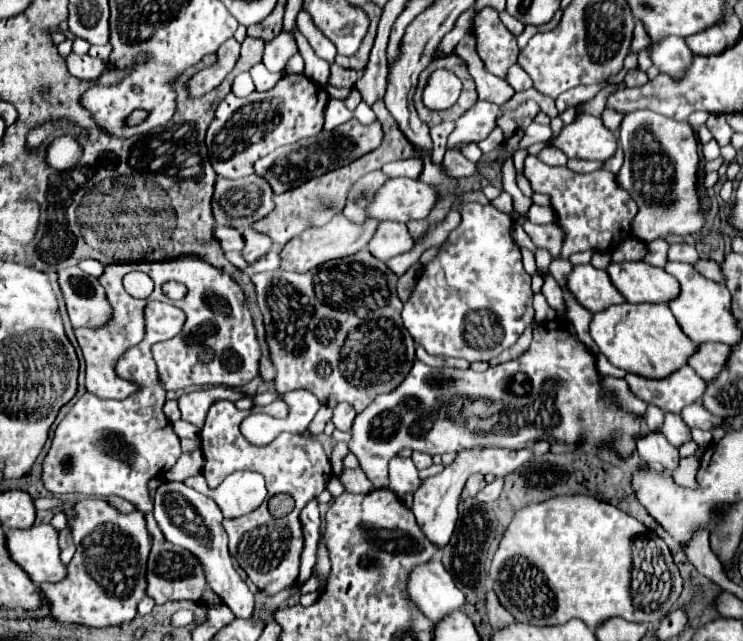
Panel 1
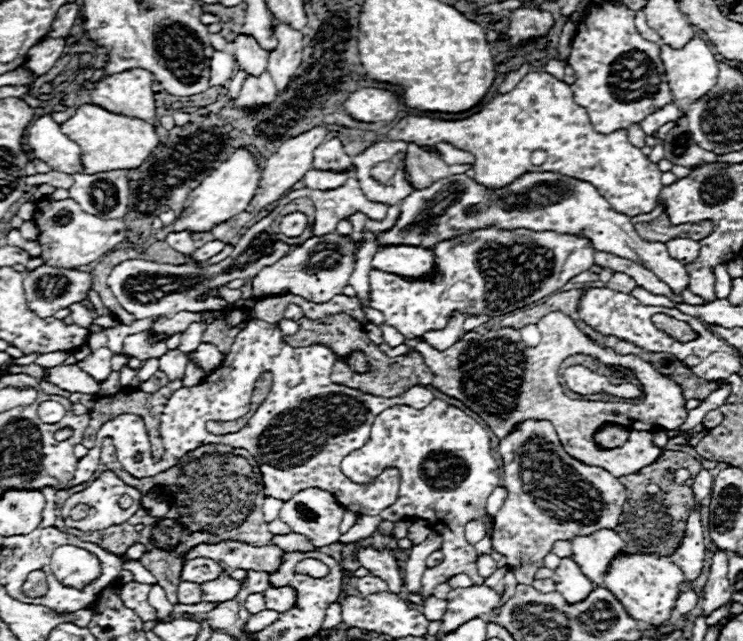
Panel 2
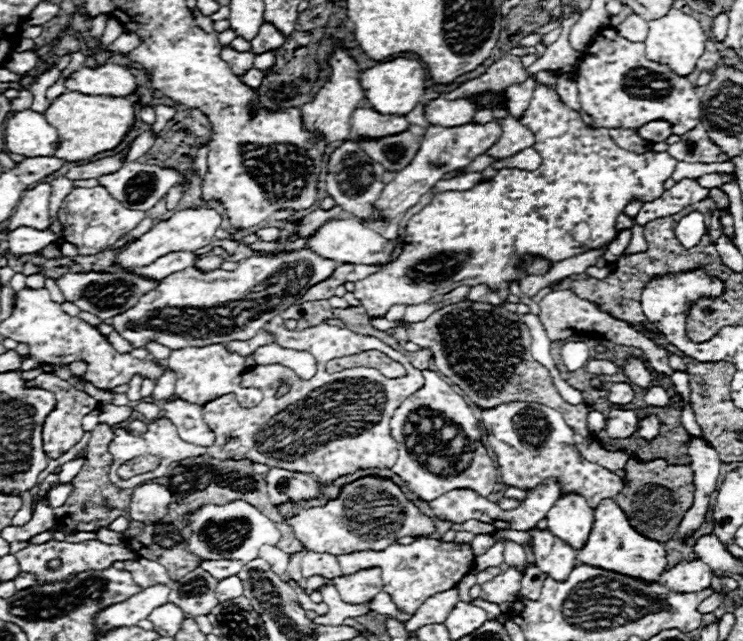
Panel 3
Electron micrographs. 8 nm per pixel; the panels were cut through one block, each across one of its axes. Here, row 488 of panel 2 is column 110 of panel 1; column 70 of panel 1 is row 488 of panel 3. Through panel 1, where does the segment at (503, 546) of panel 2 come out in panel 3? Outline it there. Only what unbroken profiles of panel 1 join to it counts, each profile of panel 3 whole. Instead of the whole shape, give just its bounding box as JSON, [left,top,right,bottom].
[482,402,624,508]

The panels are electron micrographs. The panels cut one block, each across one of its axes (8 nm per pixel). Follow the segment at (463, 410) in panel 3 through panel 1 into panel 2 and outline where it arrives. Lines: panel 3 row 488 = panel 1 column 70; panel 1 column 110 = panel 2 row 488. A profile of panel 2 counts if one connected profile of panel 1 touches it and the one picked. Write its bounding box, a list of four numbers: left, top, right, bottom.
[340,398,504,594]

